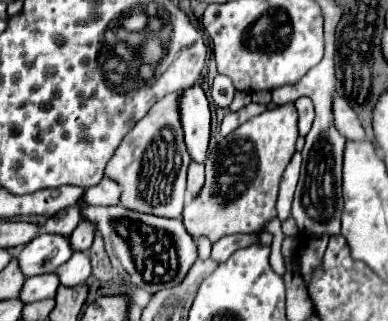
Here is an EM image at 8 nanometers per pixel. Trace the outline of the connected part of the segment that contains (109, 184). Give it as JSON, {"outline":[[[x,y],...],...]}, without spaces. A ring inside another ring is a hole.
{"outline":[[[102,178],[96,186],[84,192],[84,200],[90,206],[114,206],[120,202],[120,186],[112,178]]]}

